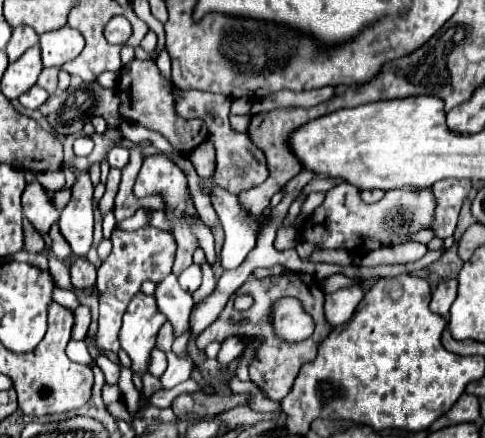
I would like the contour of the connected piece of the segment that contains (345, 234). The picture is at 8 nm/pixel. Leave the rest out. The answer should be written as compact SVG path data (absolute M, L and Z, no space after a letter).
M339 183L325 193L323 205L315 209L301 225L301 239L313 243L317 249L345 249L349 253L371 253L379 247L395 247L409 243L409 235L427 229L435 217L435 195L431 189L391 189L385 197L373 205L367 205L359 197L359 189L347 183Z

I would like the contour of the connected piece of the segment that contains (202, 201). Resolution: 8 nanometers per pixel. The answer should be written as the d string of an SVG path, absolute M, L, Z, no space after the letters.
M197 195L195 197L195 209L197 209L197 215L199 215L199 219L209 227L209 229L215 229L215 227L223 227L221 223L219 223L219 217L215 215L215 209L211 207L211 201L209 201L209 197L203 197L203 195Z

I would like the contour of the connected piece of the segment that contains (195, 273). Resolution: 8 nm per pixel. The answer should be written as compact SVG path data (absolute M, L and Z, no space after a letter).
M193 263L191 267L187 267L181 275L179 275L179 283L185 291L195 291L201 285L201 265Z

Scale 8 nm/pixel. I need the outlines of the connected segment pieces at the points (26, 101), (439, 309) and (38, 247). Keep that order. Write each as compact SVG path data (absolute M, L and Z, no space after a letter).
M33 85L27 93L23 93L23 95L19 97L19 103L21 103L23 107L27 107L27 109L39 109L39 107L47 101L47 97L49 97L47 91L43 91L41 87Z
M447 279L447 281L441 281L437 285L437 289L433 291L433 299L431 299L431 311L437 313L437 315L447 315L453 301L457 297L457 279Z
M26 218L23 219L23 233L25 233L23 251L27 251L27 253L41 253L43 247L45 247L43 237L33 229L33 225Z

